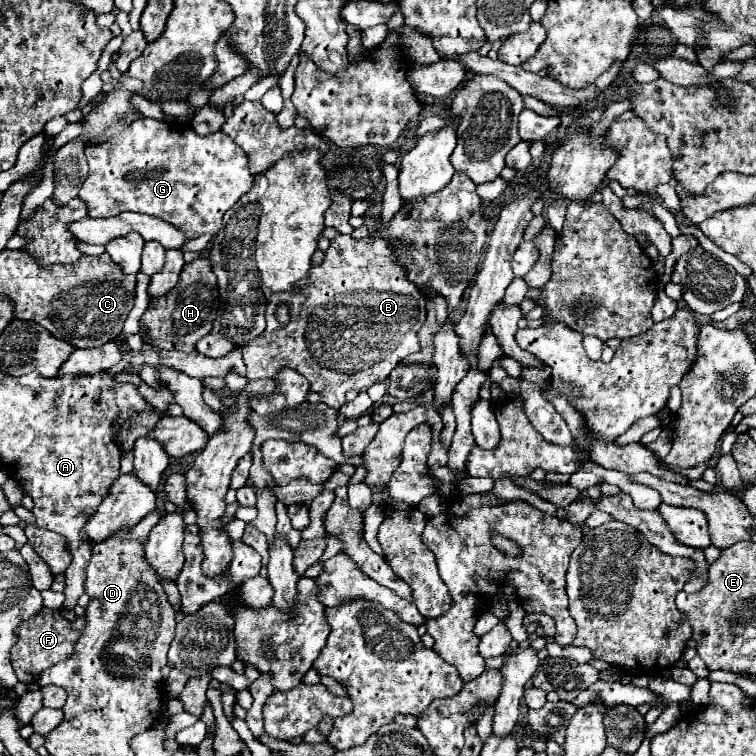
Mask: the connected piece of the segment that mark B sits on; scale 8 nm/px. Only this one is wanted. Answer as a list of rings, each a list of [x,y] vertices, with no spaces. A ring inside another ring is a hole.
[[[338,235],[336,239],[332,239],[330,243],[330,249],[326,251],[324,255],[324,261],[320,265],[314,265],[312,267],[312,283],[308,283],[308,287],[304,291],[300,291],[300,295],[272,295],[272,299],[268,299],[268,311],[266,311],[266,331],[264,335],[260,335],[258,339],[246,343],[242,347],[242,355],[244,355],[244,363],[248,367],[248,379],[264,379],[264,377],[276,377],[282,369],[292,369],[292,371],[298,371],[300,375],[304,375],[308,381],[310,381],[310,389],[320,393],[322,395],[322,401],[328,405],[328,407],[334,407],[334,409],[340,409],[344,405],[344,395],[346,391],[354,389],[354,391],[366,391],[370,385],[374,383],[382,383],[388,379],[390,371],[402,361],[406,359],[410,353],[416,353],[420,351],[420,339],[418,339],[418,331],[420,327],[424,325],[424,319],[426,319],[426,301],[422,299],[418,287],[408,279],[406,275],[406,269],[398,263],[396,259],[396,253],[392,253],[392,247],[390,243],[386,243],[384,239],[380,237],[374,237],[374,235],[368,235],[364,239],[354,239],[352,235]],[[280,303],[288,303],[288,309],[290,309],[290,321],[288,325],[280,325],[278,319],[276,319],[276,309]]]

